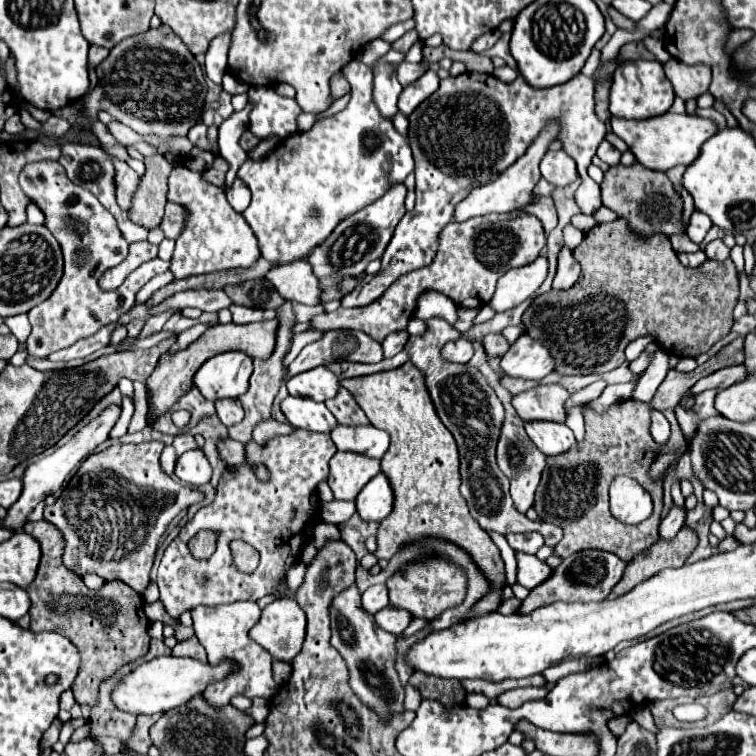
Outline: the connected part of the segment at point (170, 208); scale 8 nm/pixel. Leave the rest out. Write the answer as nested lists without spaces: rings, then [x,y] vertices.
[[[168,202],[166,214],[164,214],[162,224],[160,224],[160,228],[164,230],[164,236],[176,240],[180,236],[180,232],[184,230],[184,226],[186,226],[186,216],[188,216],[188,210],[184,206]]]

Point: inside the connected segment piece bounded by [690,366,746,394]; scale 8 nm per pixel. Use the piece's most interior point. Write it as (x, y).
(726, 377)

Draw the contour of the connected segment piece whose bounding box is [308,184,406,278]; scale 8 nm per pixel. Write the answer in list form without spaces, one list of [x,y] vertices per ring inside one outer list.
[[[404,184],[392,186],[392,190],[388,190],[384,198],[378,198],[372,206],[368,206],[368,210],[360,210],[360,214],[354,214],[352,218],[346,218],[346,222],[340,222],[340,226],[336,226],[336,230],[308,256],[314,274],[318,278],[326,278],[326,276],[346,278],[346,276],[362,274],[370,264],[370,260],[380,258],[382,252],[386,250],[396,224],[406,212],[404,198],[406,198],[406,186]]]

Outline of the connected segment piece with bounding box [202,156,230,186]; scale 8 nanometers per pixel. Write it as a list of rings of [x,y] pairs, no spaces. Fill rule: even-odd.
[[[216,156],[214,164],[206,172],[202,172],[202,176],[204,176],[204,180],[208,180],[208,182],[212,182],[216,186],[224,186],[224,176],[226,176],[228,168],[230,168],[228,162],[222,156]]]

